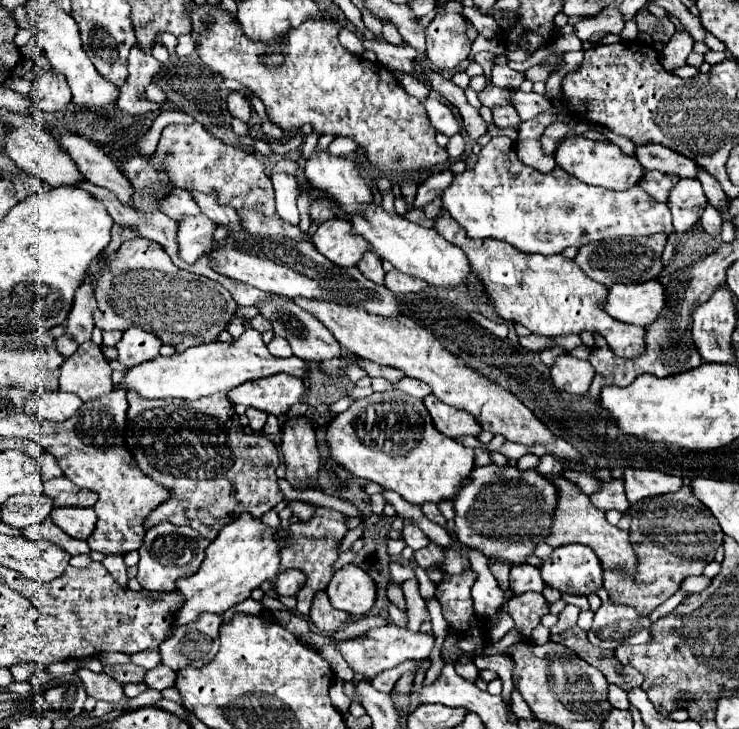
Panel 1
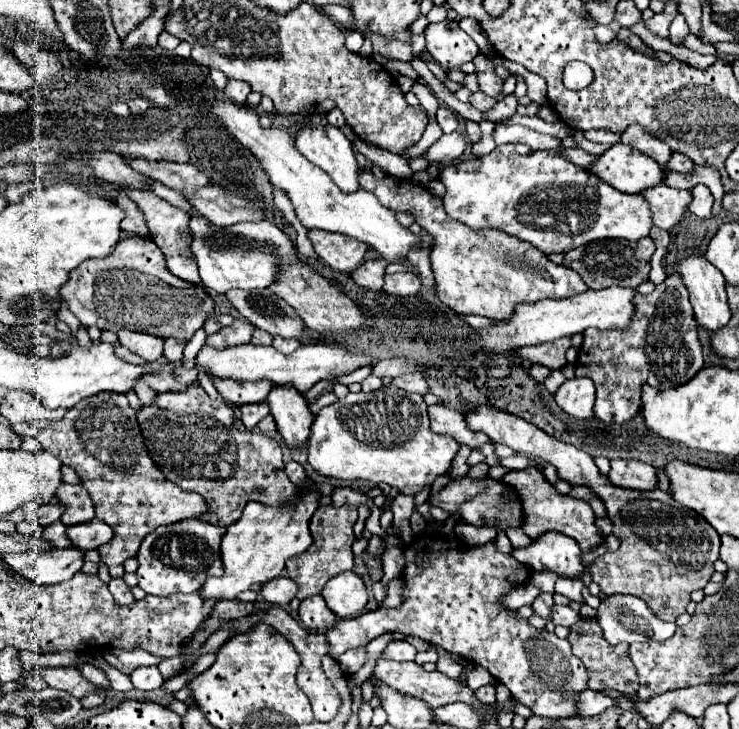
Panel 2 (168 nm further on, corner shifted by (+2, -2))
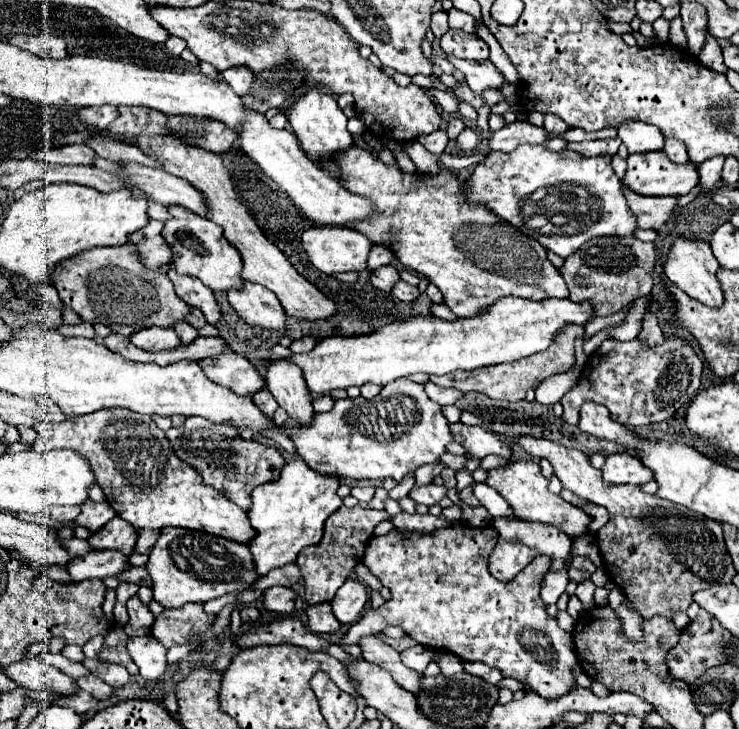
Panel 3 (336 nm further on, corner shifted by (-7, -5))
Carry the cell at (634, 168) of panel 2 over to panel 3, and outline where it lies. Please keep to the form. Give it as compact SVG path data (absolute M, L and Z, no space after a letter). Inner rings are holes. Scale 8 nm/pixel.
M664 151L632 153L626 159L628 169L622 185L640 195L686 195L698 183L698 167L692 163L676 165L666 159Z

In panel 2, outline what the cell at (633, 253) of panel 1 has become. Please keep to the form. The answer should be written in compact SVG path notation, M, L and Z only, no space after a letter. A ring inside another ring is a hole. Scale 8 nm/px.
M651 238L641 240L597 240L589 242L585 246L579 246L575 250L569 250L563 258L563 266L575 270L585 284L591 290L601 290L609 286L625 286L625 288L637 288L641 282L647 282L649 278L649 260L655 252L655 244Z

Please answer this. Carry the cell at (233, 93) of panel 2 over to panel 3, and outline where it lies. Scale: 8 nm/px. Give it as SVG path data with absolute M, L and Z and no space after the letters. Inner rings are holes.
M232 67L232 69L226 69L224 73L224 81L234 89L234 93L238 93L240 97L244 97L250 87L252 87L252 79L254 75L242 67Z

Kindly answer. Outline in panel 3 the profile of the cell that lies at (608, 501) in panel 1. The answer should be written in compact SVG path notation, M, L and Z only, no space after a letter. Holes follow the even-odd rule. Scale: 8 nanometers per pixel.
M562 489L560 497L562 497L562 499L566 499L568 503L572 503L572 505L580 507L582 511L586 511L586 513L592 517L592 525L590 525L590 531L592 531L592 533L594 533L594 531L598 531L600 527L604 527L604 523L608 521L608 511L606 511L606 507L596 505L596 503L590 503L590 501L586 501L586 499L582 499L582 497L574 495L574 493L572 493L572 491L568 491L568 489Z

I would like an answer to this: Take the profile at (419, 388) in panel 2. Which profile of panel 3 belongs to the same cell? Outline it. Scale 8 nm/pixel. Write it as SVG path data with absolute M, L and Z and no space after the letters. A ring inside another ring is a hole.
M432 381L424 383L424 391L428 393L428 397L430 397L432 401L436 401L436 403L440 403L440 405L456 403L456 401L462 397L462 393L460 393L458 389L446 389L446 387L440 387L440 385L432 383Z

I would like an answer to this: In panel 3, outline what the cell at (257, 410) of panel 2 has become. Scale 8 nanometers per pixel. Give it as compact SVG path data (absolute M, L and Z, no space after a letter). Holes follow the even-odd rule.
M266 389L258 391L256 395L252 395L252 401L254 401L254 405L256 405L256 407L260 407L260 409L262 409L262 413L264 413L266 417L272 417L272 415L274 415L274 411L278 409L276 399L274 399Z

